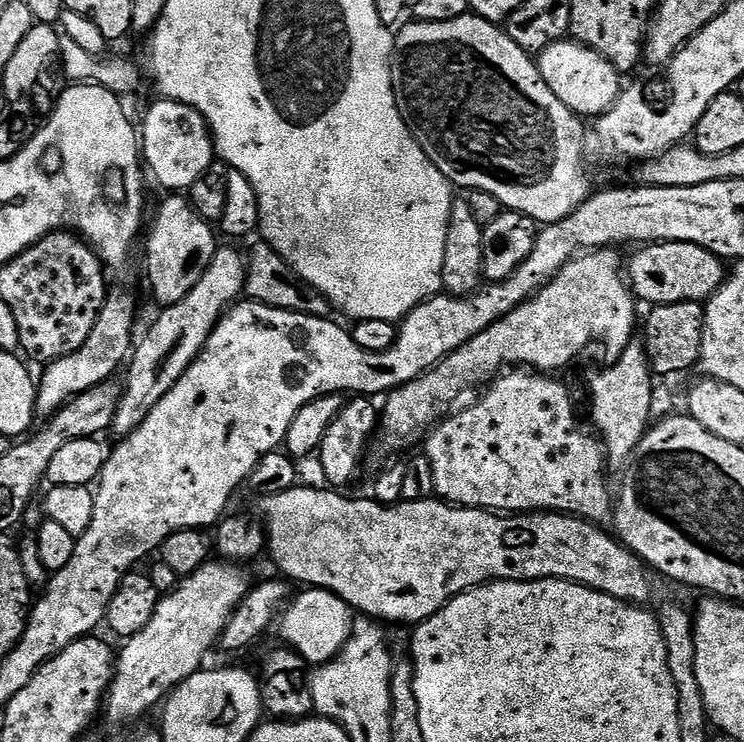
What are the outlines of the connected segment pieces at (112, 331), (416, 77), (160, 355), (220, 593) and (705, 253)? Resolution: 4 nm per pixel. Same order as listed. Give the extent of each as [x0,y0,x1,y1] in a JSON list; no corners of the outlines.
[[36,291,135,417],[392,14,594,225],[111,247,246,438],[102,562,250,724],[626,240,726,306]]

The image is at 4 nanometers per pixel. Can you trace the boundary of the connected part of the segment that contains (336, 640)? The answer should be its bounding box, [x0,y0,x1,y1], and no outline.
[280,587,354,665]

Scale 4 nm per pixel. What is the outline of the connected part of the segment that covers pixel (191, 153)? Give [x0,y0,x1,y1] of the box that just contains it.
[142,99,214,190]

